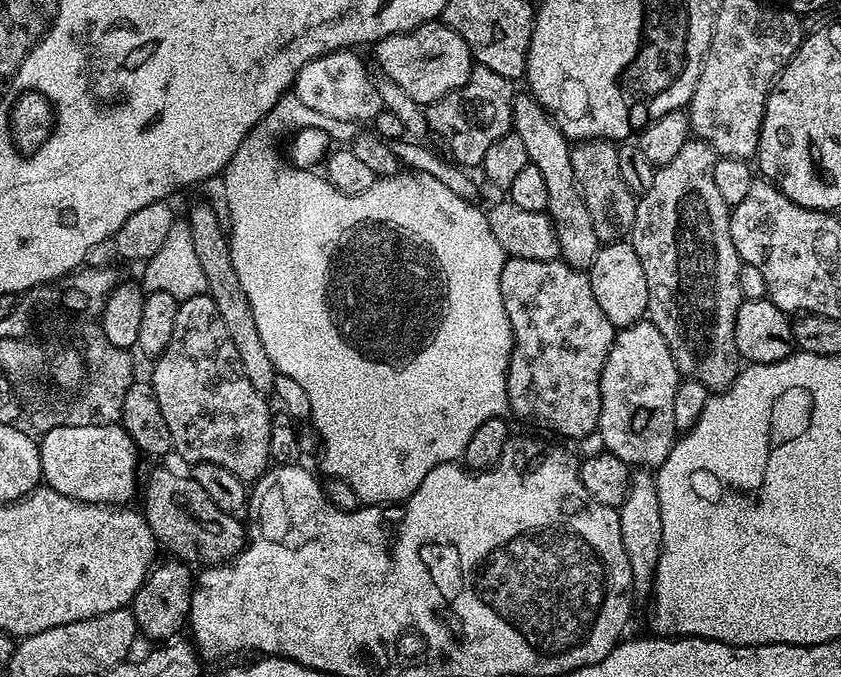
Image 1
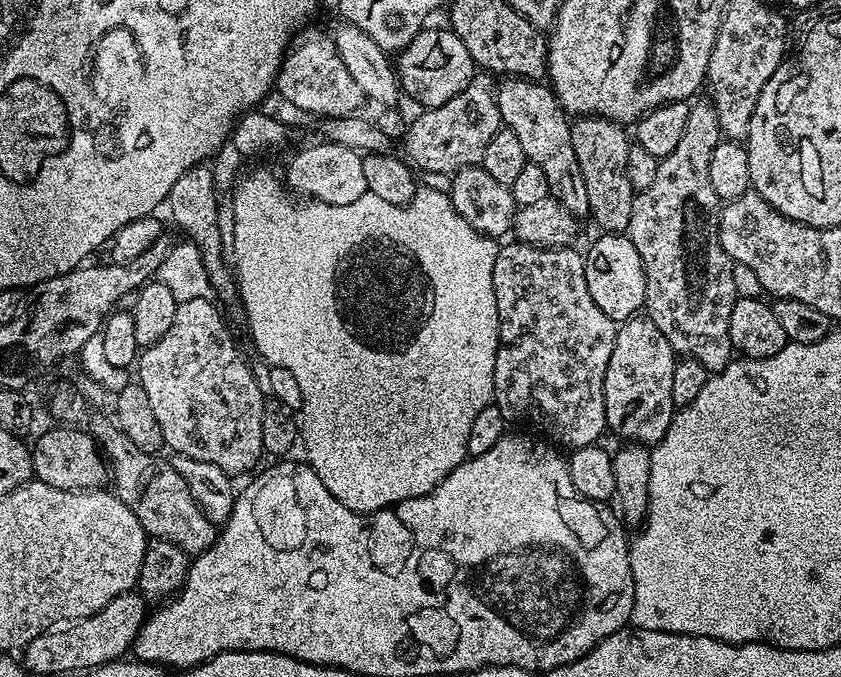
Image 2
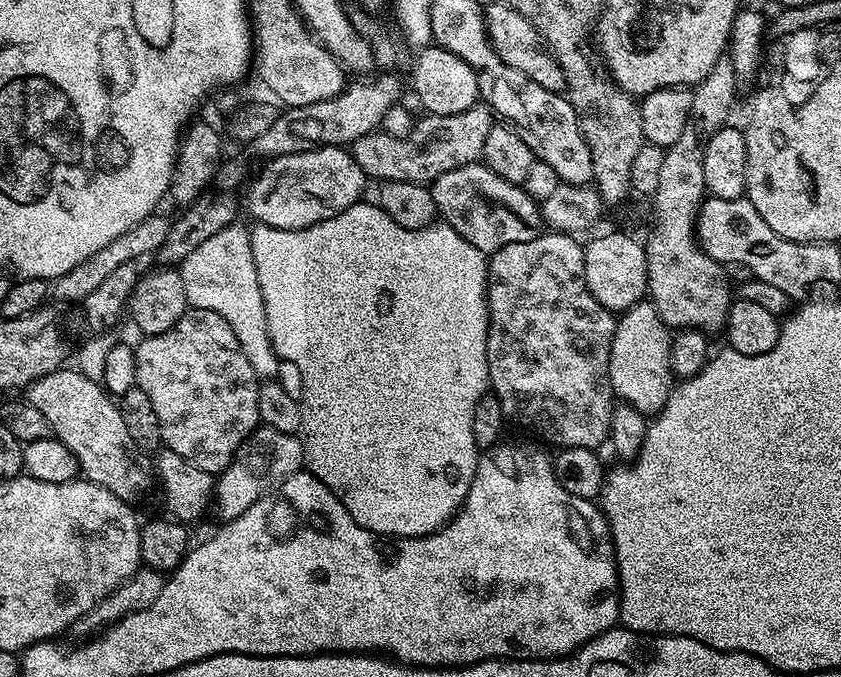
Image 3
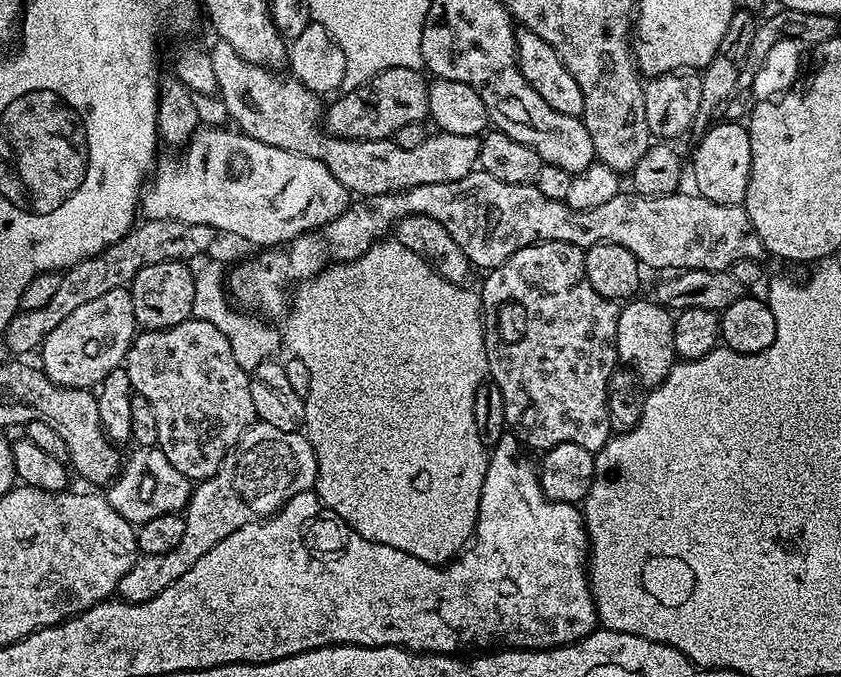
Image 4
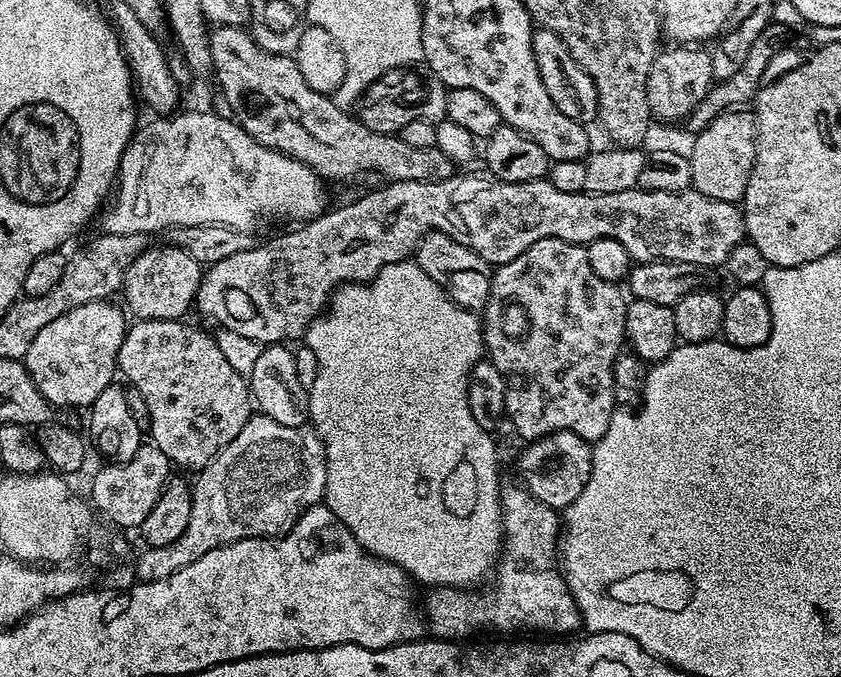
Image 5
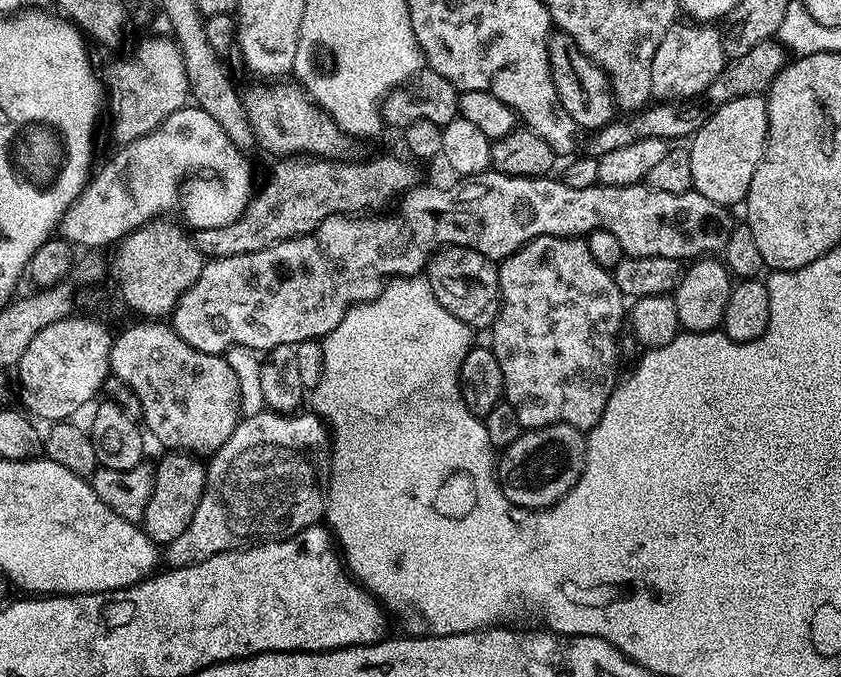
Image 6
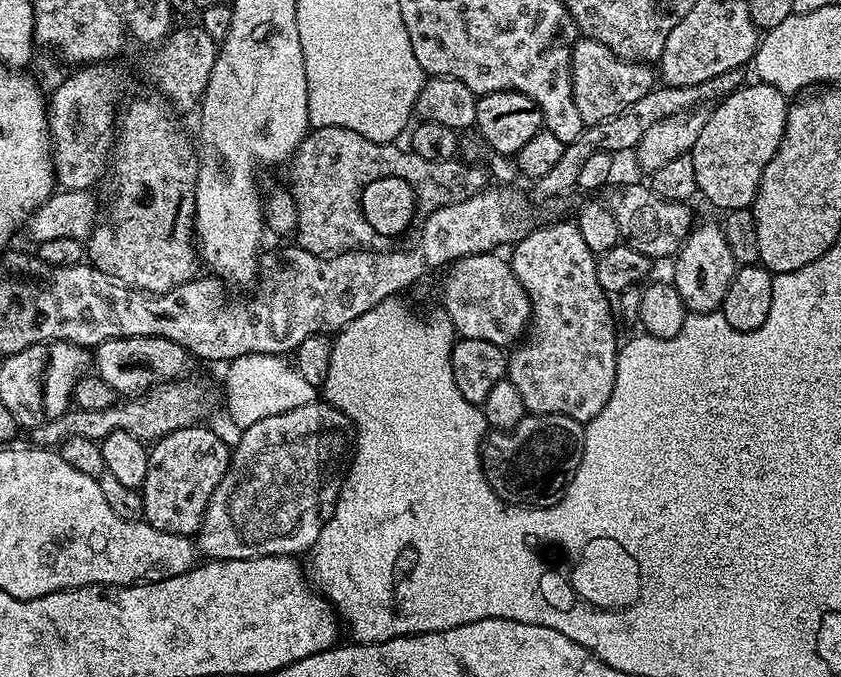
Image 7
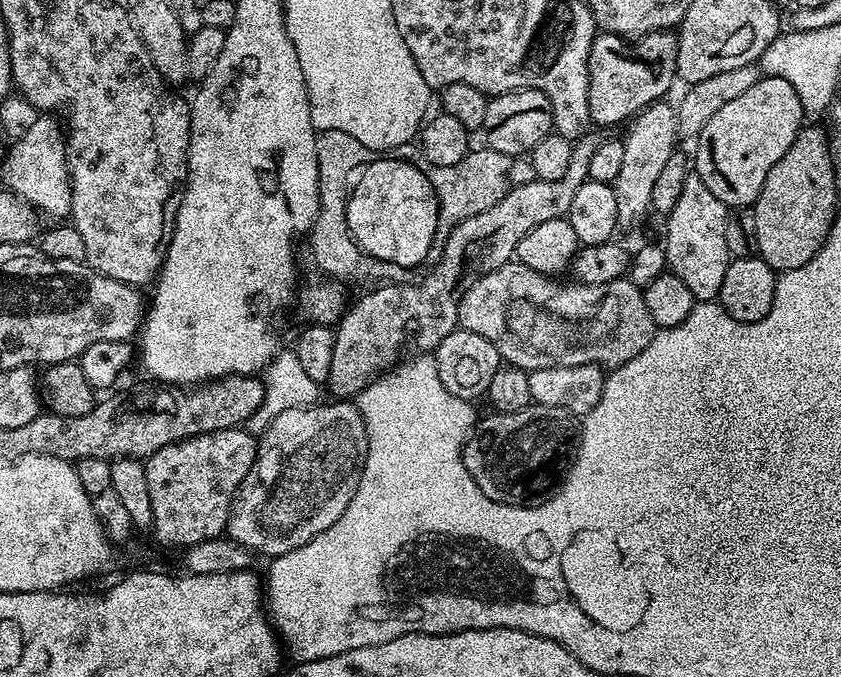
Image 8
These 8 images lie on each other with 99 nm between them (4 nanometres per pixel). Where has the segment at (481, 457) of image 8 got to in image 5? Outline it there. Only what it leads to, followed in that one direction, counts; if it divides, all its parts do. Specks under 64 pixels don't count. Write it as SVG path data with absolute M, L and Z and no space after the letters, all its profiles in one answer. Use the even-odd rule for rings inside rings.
M555 432L540 440L525 443L523 447L524 453L520 456L523 487L535 500L546 506L557 510L569 508L578 494L582 494L586 482L590 482L593 445L573 432Z

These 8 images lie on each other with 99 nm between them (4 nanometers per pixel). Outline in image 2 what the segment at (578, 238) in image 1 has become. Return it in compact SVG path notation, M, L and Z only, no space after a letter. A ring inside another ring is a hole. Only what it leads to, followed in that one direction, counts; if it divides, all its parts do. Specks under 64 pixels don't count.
M508 78L499 85L496 101L503 127L518 134L522 150L526 150L528 163L539 166L542 174L546 174L551 199L558 201L572 216L587 217L586 182L582 180L582 170L574 154L572 124L569 113L556 99L556 93L544 82Z

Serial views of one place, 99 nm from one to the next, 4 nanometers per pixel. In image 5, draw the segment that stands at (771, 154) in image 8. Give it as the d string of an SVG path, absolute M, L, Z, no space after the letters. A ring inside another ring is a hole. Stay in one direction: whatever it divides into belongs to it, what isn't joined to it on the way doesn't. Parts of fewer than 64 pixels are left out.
M747 111L724 112L710 126L695 133L690 151L692 188L706 198L736 204L743 201L744 191L756 161L756 122Z

